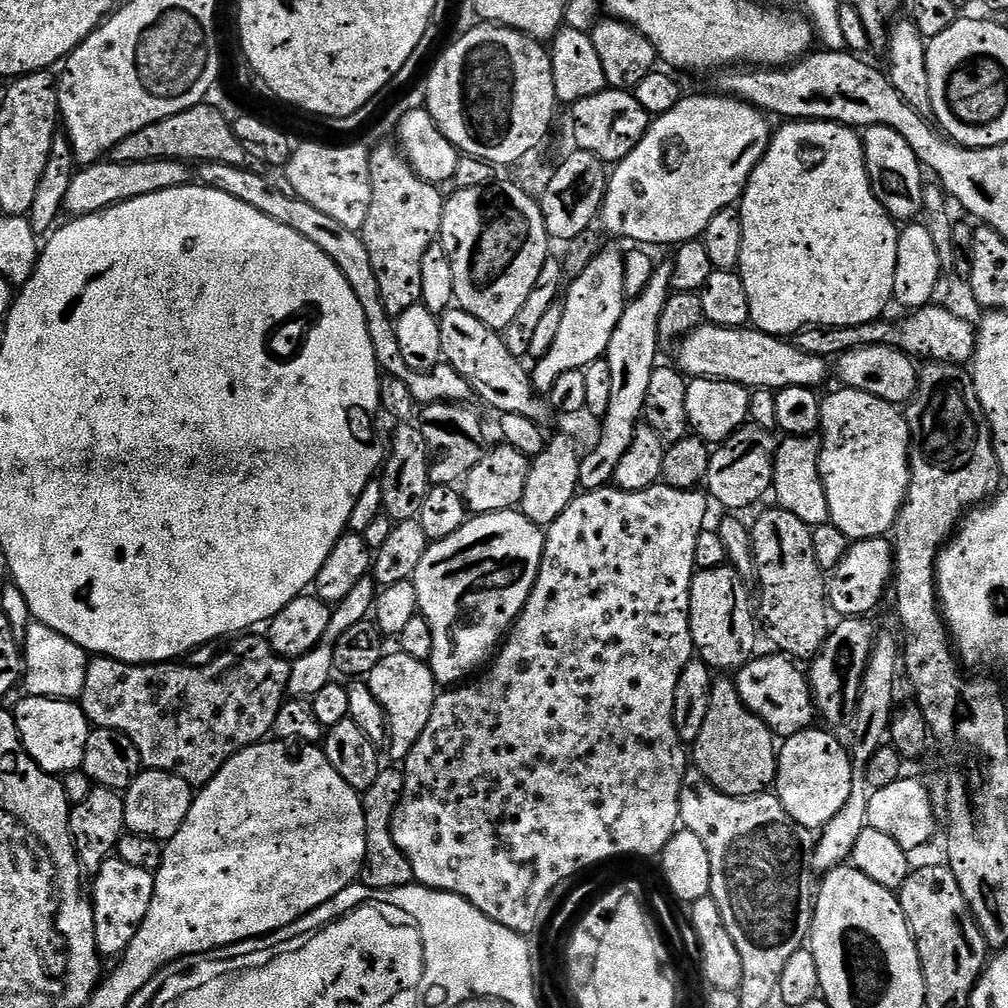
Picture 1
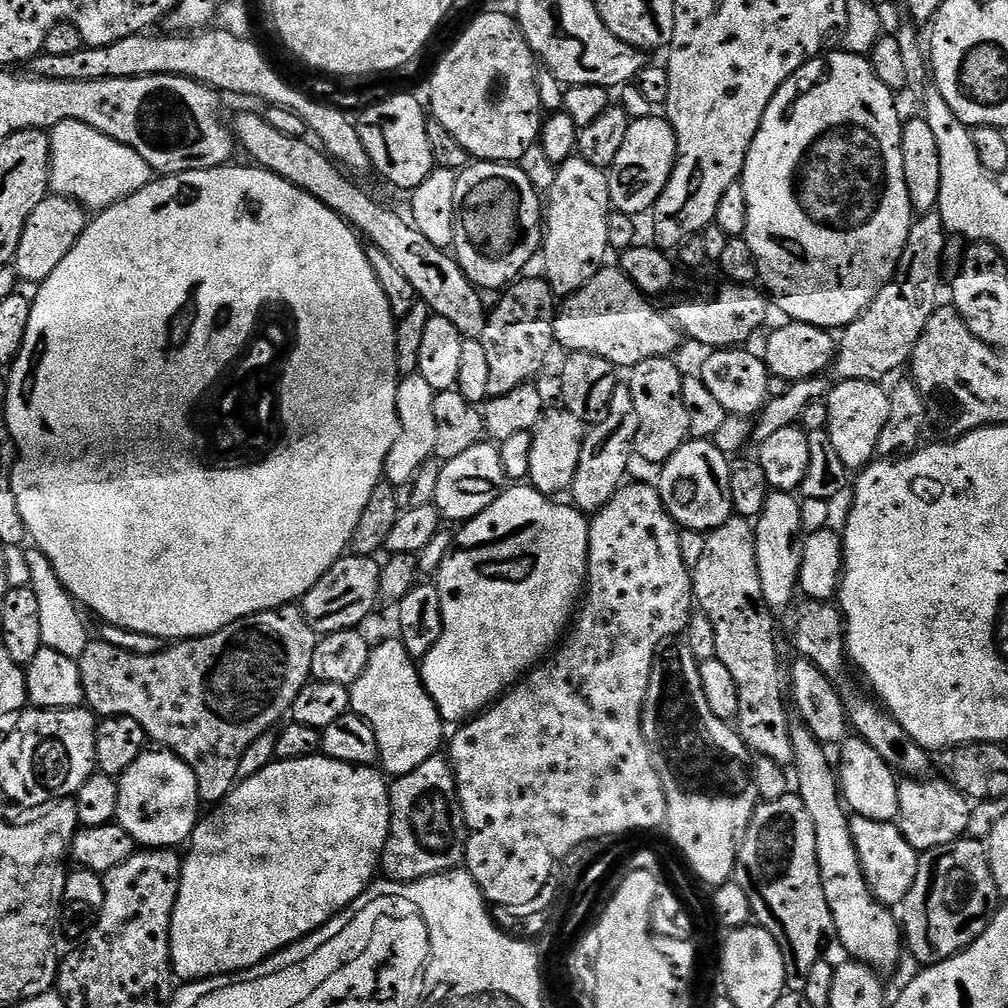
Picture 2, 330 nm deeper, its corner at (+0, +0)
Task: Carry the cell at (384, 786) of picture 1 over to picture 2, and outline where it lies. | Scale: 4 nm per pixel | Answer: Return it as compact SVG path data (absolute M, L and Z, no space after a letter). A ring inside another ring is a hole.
M437 754L426 758L426 762L422 762L422 766L418 766L418 770L410 770L410 774L395 777L391 781L388 797L390 798L390 810L392 811L390 814L390 830L388 831L388 841L384 847L384 852L380 855L380 868L387 879L397 882L411 882L421 880L427 876L436 876L439 872L451 872L459 869L464 864L464 845L468 843L468 827L464 825L462 806L456 793L456 775L452 773L451 763L443 755Z

